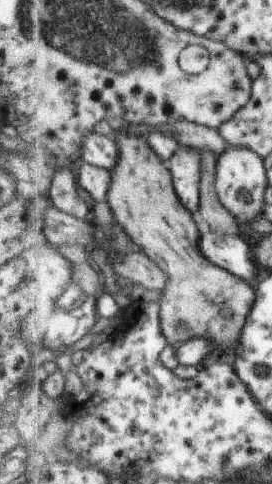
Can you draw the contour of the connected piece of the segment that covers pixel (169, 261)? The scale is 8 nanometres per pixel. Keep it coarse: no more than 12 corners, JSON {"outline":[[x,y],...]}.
{"outline":[[114,131],[107,201],[174,285],[168,343],[236,347],[256,299],[200,253],[167,161]]}

